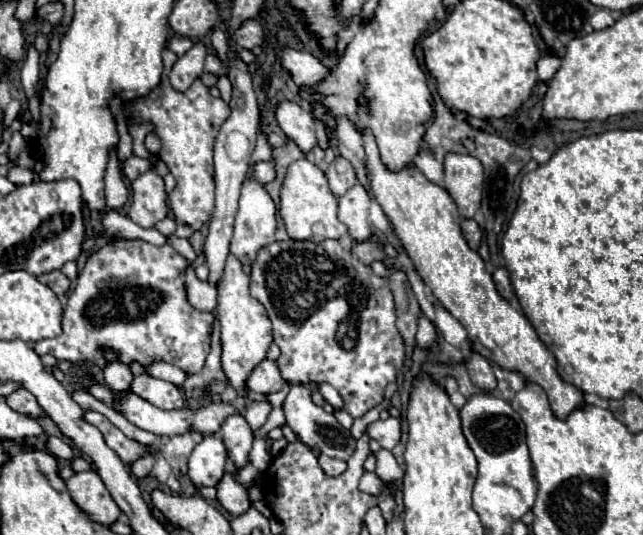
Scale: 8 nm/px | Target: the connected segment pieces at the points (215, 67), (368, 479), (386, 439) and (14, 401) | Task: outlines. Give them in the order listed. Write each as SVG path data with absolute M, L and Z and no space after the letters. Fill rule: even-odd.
M207 54L207 58L205 58L205 72L221 76L221 74L227 74L227 68L221 66L221 62L219 62L219 58L215 54Z
M365 472L363 476L361 476L361 482L359 482L359 490L361 492L367 492L367 494L379 494L379 490L381 490L381 486L383 486L383 482L381 482L381 478L375 474L375 472Z
M387 418L387 420L377 420L367 426L369 438L377 440L385 450L391 450L399 438L401 438L401 428L397 418Z
M17 388L13 394L5 396L5 400L7 400L7 404L9 404L15 412L27 414L27 416L31 416L31 418L43 416L43 410L39 408L35 396L33 396L29 390L25 390L25 388Z

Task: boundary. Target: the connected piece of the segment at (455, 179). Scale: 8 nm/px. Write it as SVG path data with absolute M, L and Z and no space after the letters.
M449 152L445 156L443 188L457 204L463 218L473 218L483 193L483 166L475 156Z

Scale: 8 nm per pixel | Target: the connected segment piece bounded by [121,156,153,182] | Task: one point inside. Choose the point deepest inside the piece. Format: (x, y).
(132, 167)

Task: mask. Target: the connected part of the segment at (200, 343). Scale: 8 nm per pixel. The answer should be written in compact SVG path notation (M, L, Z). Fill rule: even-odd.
M111 240L101 250L93 252L87 260L83 272L77 278L75 290L69 294L67 306L69 310L63 314L63 332L51 340L39 340L33 344L33 350L43 354L53 354L57 360L81 362L91 360L97 366L105 366L105 360L99 352L99 346L111 346L121 354L121 362L131 364L139 362L149 366L157 360L179 366L185 374L195 374L203 368L209 346L211 346L211 324L215 320L213 314L195 310L187 302L185 294L185 268L187 260L173 250L173 246L153 246L145 240Z

